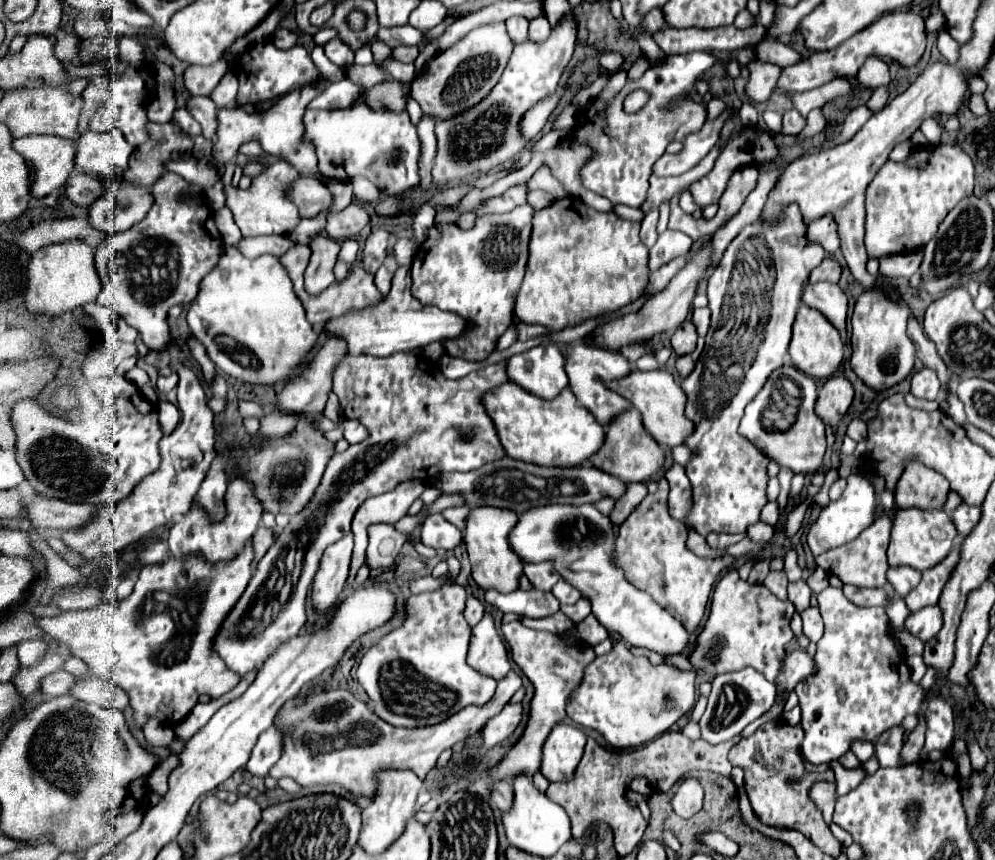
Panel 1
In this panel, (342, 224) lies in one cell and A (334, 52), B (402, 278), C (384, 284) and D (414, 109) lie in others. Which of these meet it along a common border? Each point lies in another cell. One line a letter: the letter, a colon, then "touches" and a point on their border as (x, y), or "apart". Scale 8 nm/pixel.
A: apart
B: apart
C: apart
D: apart

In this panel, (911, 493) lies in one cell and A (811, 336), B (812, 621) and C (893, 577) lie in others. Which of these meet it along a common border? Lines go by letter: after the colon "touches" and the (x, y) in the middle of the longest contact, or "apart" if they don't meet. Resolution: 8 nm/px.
A: apart
B: apart
C: apart

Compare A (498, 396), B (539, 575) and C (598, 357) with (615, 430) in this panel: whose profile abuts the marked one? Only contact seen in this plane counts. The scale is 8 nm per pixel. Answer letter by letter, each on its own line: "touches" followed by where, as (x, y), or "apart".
A: touches (600, 447)
B: apart
C: touches (616, 415)

